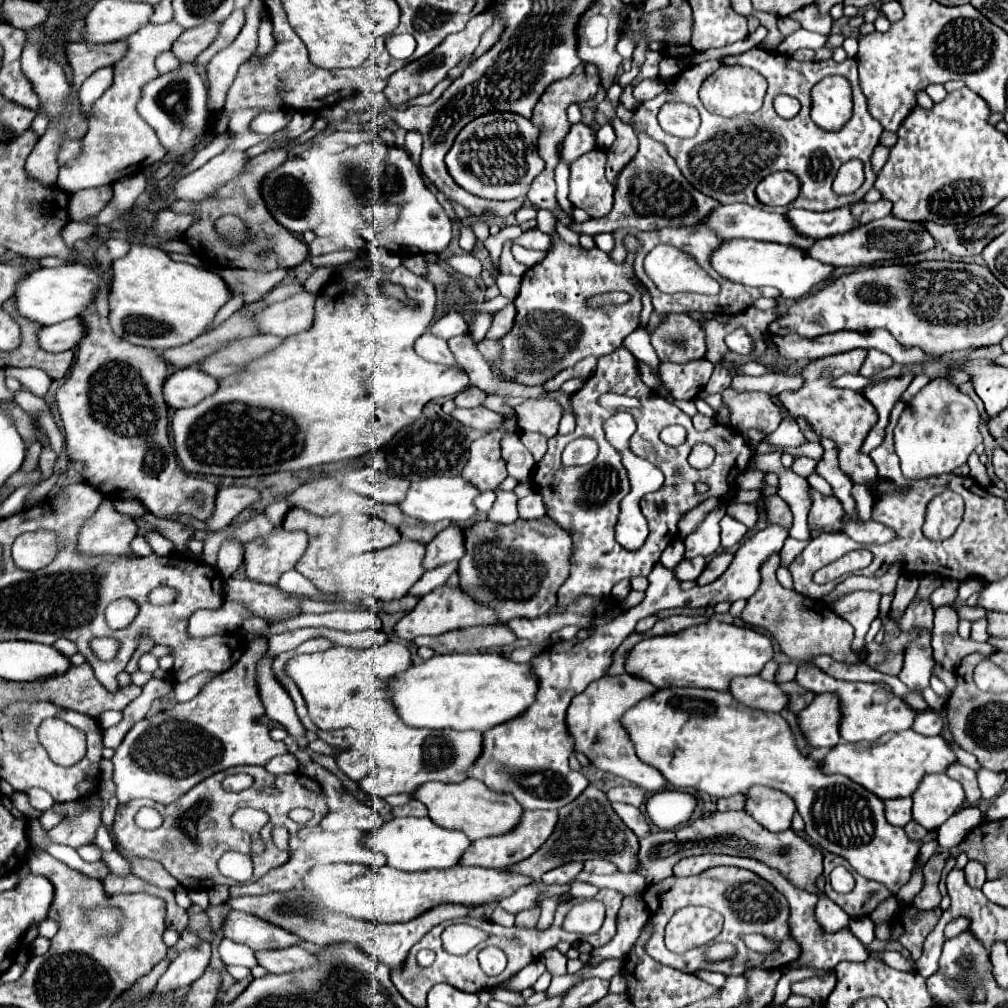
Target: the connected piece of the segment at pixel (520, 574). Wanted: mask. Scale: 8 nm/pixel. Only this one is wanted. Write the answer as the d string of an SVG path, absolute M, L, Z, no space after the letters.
M548 516L538 520L516 520L510 526L476 522L470 530L466 530L466 556L460 560L460 588L464 594L474 598L478 604L488 606L496 612L500 622L510 622L512 618L538 618L548 614L552 606L558 602L558 588L566 582L570 574L570 554L572 554L572 536L568 530L560 528Z

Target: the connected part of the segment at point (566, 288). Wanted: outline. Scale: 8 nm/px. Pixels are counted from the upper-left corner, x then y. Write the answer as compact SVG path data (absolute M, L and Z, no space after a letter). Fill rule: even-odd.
M554 230L550 234L550 250L548 250L546 258L542 262L538 262L536 266L532 266L522 278L522 290L516 296L516 308L518 308L516 324L514 324L512 332L500 340L504 376L508 380L514 378L518 384L540 386L546 380L550 380L552 376L556 376L560 370L572 368L576 362L584 360L586 356L600 358L600 356L614 352L616 348L622 346L622 340L640 326L642 290L644 288L634 272L632 258L626 258L622 264L616 264L600 248L586 250L582 246L572 246L572 244L564 242L558 236L558 232ZM610 290L612 292L616 292L616 290L628 292L632 296L632 300L628 304L608 305L597 309L592 309L584 304L584 300L588 300L588 296L594 296L600 292L610 292Z

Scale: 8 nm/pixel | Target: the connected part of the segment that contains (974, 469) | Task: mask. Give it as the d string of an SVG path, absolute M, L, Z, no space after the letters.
M973 452L969 456L967 464L970 467L969 476L974 479L979 486L987 489L990 486L990 479L985 465L981 463L979 455L976 452Z

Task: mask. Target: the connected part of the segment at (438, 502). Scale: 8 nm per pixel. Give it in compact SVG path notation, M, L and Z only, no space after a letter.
M426 476L426 480L414 482L408 490L408 496L400 502L402 510L408 516L416 516L418 520L424 522L438 522L438 520L450 520L450 522L466 522L470 518L476 516L476 506L474 506L474 498L478 496L478 488L474 484L470 484L468 480L464 480L462 476Z

